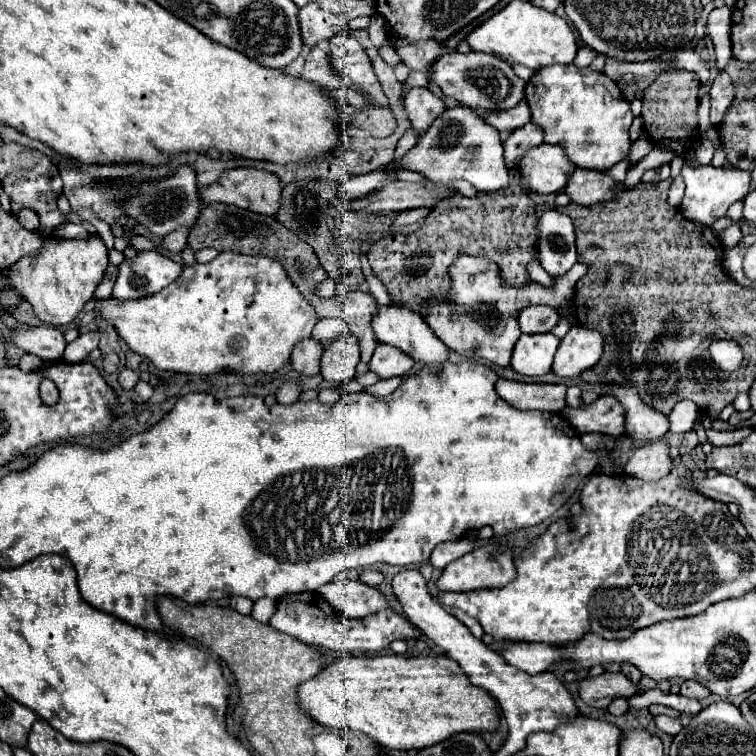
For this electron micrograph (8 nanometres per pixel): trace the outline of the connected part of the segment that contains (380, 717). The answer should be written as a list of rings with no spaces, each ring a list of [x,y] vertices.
[[[350,655],[340,657],[324,669],[300,683],[298,709],[310,717],[314,723],[328,729],[352,729],[366,733],[378,745],[386,749],[424,749],[428,745],[440,743],[454,733],[480,733],[494,731],[498,727],[498,713],[492,697],[468,681],[468,675],[450,657],[400,657],[400,655]]]

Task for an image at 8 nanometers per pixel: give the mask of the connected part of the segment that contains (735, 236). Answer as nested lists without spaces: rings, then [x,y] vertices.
[[[732,223],[724,229],[724,233],[720,235],[720,243],[722,243],[722,249],[728,251],[728,247],[736,247],[742,239],[742,233],[740,233],[740,225],[738,223]]]

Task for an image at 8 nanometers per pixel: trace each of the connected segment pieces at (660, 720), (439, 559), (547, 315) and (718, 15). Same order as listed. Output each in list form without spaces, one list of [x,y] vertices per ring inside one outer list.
[[[660,715],[660,717],[654,717],[654,721],[656,721],[656,727],[658,727],[662,733],[668,733],[668,735],[678,735],[680,729],[682,729],[680,719],[676,719],[676,717]]]
[[[458,539],[458,541],[448,541],[448,543],[440,543],[434,547],[432,555],[430,555],[430,563],[436,569],[444,569],[448,563],[460,559],[462,555],[470,553],[474,549],[474,541],[468,543],[468,539]]]
[[[530,305],[520,311],[518,323],[522,333],[548,333],[558,323],[560,313],[548,305]]]
[[[724,5],[708,15],[708,33],[716,49],[716,67],[722,69],[732,59],[732,9]]]

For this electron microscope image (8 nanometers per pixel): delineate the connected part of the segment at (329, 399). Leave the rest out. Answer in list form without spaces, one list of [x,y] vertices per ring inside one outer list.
[[[324,387],[324,389],[320,389],[320,393],[318,393],[318,401],[326,403],[326,405],[336,403],[340,397],[342,397],[340,387]]]

